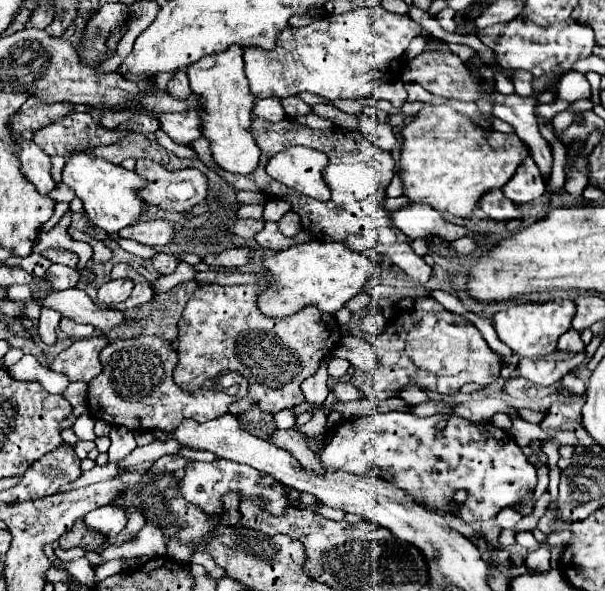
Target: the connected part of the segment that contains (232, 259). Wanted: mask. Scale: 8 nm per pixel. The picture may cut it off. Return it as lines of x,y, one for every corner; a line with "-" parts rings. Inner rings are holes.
243,246
243,248
225,250
225,252
215,254
215,256
209,254
209,256
205,258
205,262
207,262
207,264
215,264
215,266
235,266
235,268
239,268
239,266
247,264
249,258
251,258
251,250

